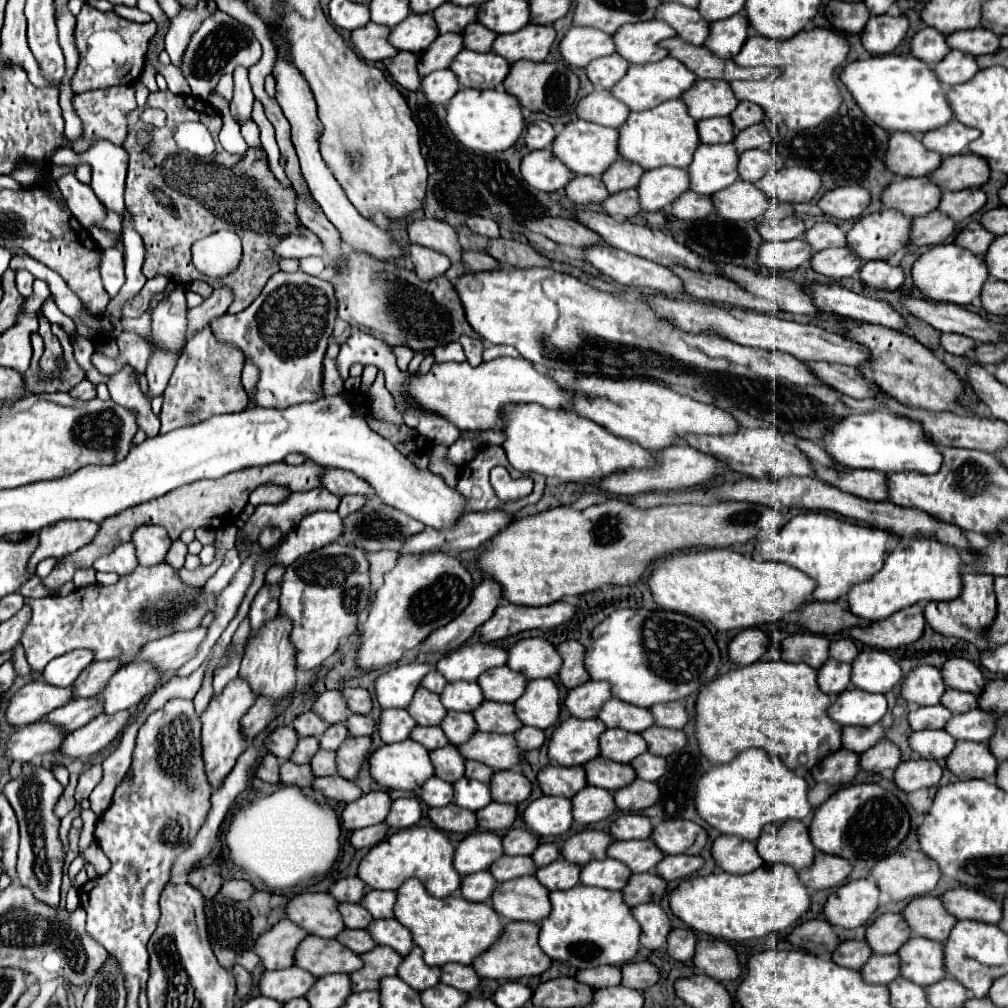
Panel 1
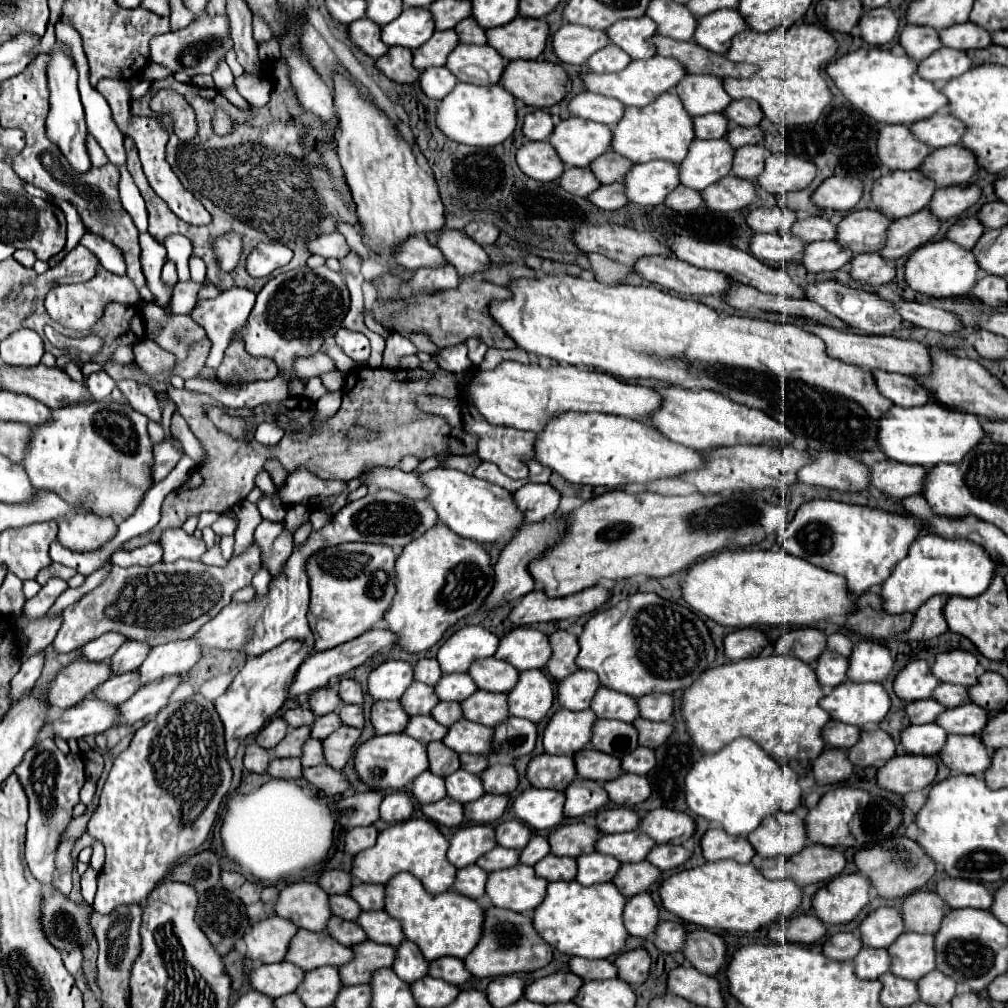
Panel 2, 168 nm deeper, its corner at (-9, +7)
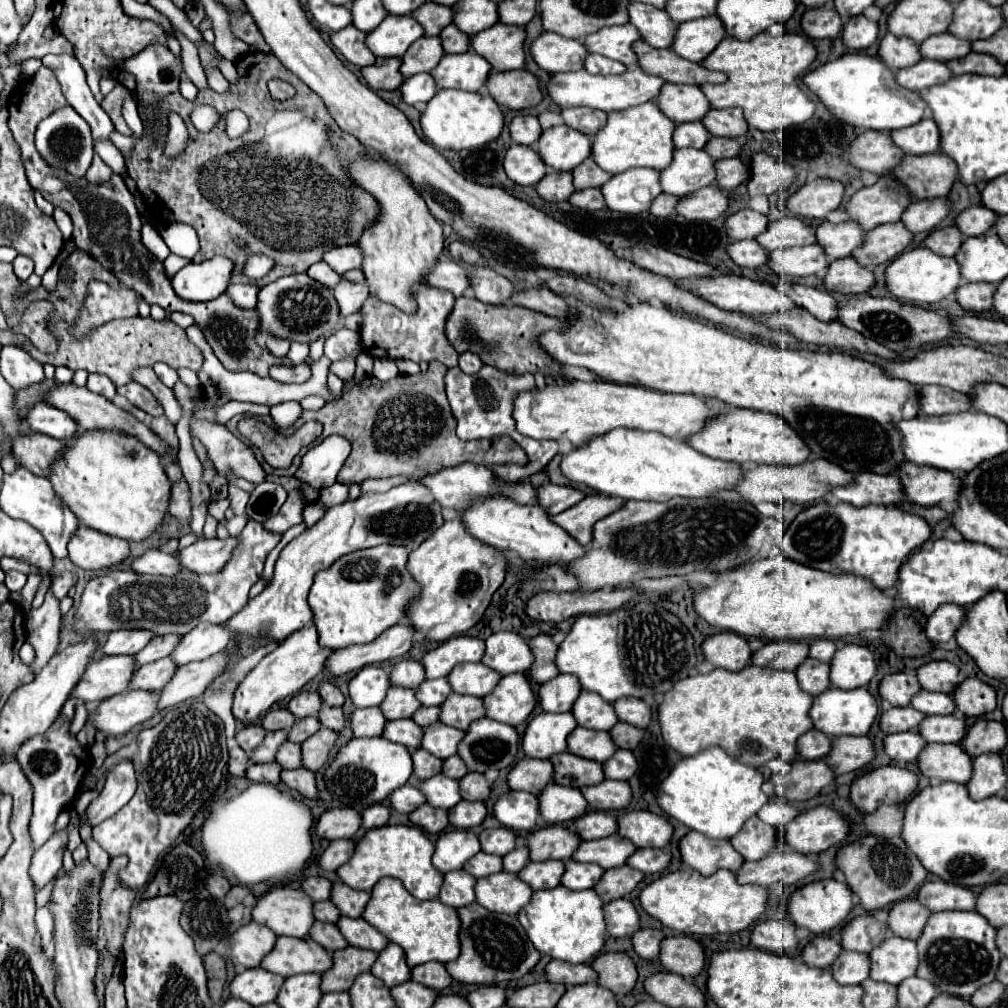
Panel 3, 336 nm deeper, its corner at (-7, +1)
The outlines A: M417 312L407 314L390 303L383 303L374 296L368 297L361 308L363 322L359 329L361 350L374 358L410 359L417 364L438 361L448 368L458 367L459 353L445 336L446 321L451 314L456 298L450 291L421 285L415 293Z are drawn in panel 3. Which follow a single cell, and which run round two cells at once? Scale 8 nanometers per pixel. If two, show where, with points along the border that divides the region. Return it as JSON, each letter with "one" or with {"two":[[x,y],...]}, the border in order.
{"A":"one"}

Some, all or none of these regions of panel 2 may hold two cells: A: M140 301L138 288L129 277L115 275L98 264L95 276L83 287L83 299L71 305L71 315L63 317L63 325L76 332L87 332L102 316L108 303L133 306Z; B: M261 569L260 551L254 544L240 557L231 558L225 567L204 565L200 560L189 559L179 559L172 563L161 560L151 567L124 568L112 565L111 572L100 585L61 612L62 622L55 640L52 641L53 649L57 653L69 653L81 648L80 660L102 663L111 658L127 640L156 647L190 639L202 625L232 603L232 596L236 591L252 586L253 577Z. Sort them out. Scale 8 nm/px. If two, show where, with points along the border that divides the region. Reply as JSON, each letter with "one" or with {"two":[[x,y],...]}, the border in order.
{"A":"one","B":{"two":[[128,639],[118,632],[110,631],[97,636],[82,648]]}}

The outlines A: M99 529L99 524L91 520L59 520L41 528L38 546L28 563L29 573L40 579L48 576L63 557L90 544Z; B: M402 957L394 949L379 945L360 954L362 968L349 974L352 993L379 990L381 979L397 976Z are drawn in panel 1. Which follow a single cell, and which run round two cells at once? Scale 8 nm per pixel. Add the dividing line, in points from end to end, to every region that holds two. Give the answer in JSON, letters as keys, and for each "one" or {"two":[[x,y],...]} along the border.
{"A":{"two":[[60,559],[57,557],[44,558],[34,568],[34,573]]},"B":"one"}

